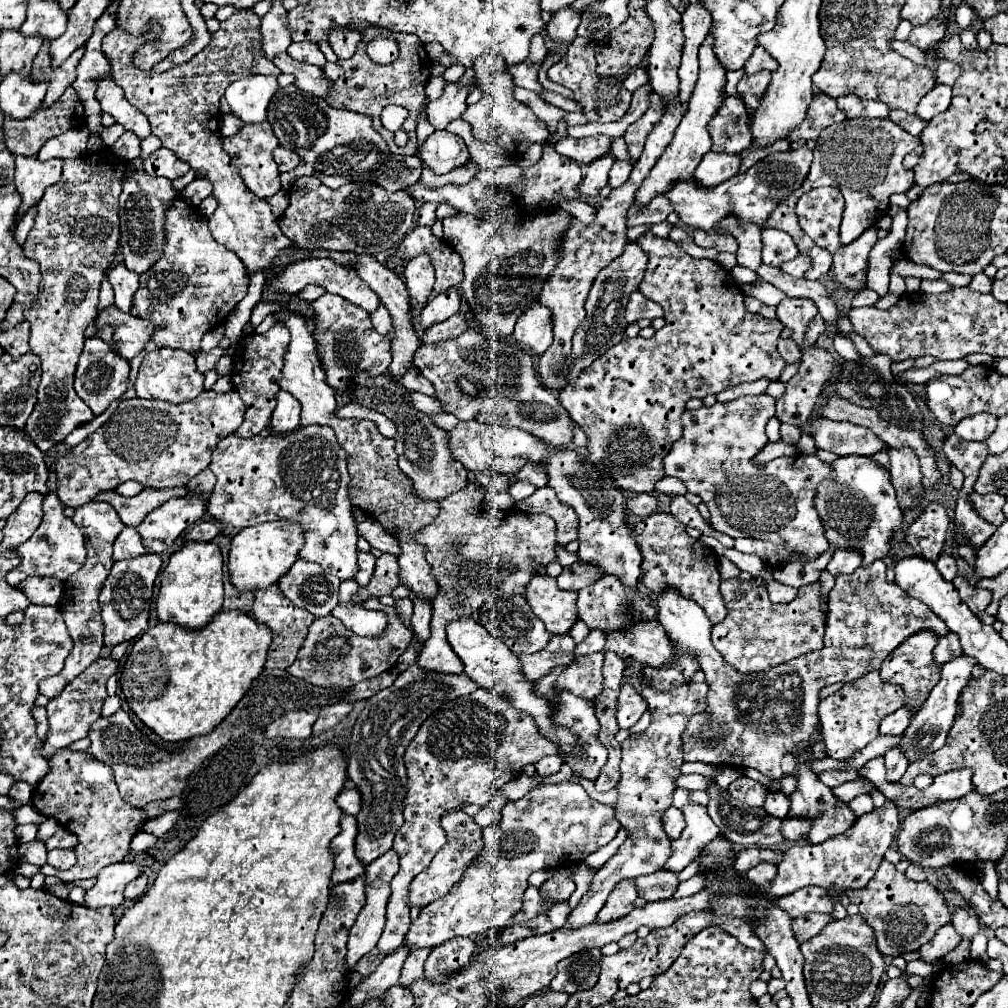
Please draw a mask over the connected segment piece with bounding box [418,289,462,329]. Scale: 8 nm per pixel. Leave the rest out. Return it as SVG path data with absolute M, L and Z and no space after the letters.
M450 289L446 293L440 293L436 295L434 299L428 301L428 305L422 309L418 321L420 321L420 327L422 329L428 329L430 325L434 323L440 323L440 321L446 321L450 319L454 313L458 313L460 309L460 289Z

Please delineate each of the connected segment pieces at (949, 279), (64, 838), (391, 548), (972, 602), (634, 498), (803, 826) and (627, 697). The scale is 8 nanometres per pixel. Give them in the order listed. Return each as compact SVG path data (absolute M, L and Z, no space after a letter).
M946 273L944 275L944 281L952 287L966 287L970 283L970 275L960 275L960 273Z
M60 827L58 833L46 841L48 851L52 851L52 849L74 849L76 845L78 845L76 835L74 833L68 833L64 827Z
M366 519L366 521L356 521L356 527L360 529L360 537L364 537L374 549L380 549L382 553L392 553L392 555L400 555L400 543L394 535L386 533L382 529L382 525L378 525L374 519Z
M956 577L952 583L954 583L954 587L958 589L962 601L970 607L972 613L980 613L980 611L984 611L984 609L992 603L992 591L980 589L980 587L976 587L976 585L970 585L970 583L968 583L966 579L962 579L962 577Z
M628 495L626 497L626 513L636 517L648 517L648 513L658 511L658 501L654 495Z
M786 817L780 827L780 833L786 841L806 841L808 831L810 831L808 817Z
M622 685L622 691L618 697L618 713L616 713L618 725L622 729L630 729L644 715L646 709L648 709L648 703L642 699L642 695L630 685Z

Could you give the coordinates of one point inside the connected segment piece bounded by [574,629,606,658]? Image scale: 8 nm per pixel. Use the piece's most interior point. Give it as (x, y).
(596, 640)

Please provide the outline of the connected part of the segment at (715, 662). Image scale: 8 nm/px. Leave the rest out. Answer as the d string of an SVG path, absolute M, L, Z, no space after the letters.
M874 561L870 567L866 567L866 569L862 569L862 567L858 567L854 573L850 573L850 575L842 575L842 577L838 577L836 579L836 585L834 585L834 589L830 591L830 599L828 599L828 607L830 607L830 615L828 615L828 625L826 625L826 637L824 637L824 647L820 649L820 651L814 651L814 653L806 653L806 655L802 655L802 657L798 657L798 659L794 659L794 661L788 661L788 663L782 663L782 665L776 665L774 669L768 669L768 671L762 671L762 673L738 673L732 665L728 665L724 659L722 659L722 655L714 649L714 645L712 645L712 639L710 639L710 633L712 633L712 623L708 621L708 617L706 617L706 613L702 613L702 607L698 607L698 605L694 605L694 601L690 601L690 599L686 599L686 597L678 597L678 593L674 593L672 589L670 589L670 593L662 593L662 597L658 597L658 621L664 625L664 629L666 629L666 633L668 633L668 639L678 647L678 651L680 653L688 653L688 655L692 655L698 663L700 663L700 669L704 671L704 675L706 675L706 685L708 685L708 695L706 695L706 703L708 703L708 707L706 707L706 711L704 713L700 713L700 715L694 715L692 719L690 719L690 723L688 723L688 727L686 727L686 731L682 733L682 751L684 751L684 761L702 761L702 763L710 763L710 765L716 765L716 767L752 767L752 769L758 769L760 773L764 773L766 777L782 777L782 769L780 769L780 761L782 761L782 757L786 755L786 753L792 753L794 751L794 747L798 745L798 741L808 741L810 737L820 737L820 725L818 725L818 703L820 703L820 689L822 687L826 687L826 685L832 685L832 683L838 683L838 681L844 681L844 679L848 679L848 681L854 681L854 679L858 679L858 677L864 677L866 673L870 673L870 671L874 671L874 669L880 669L880 665L882 665L882 661L900 645L900 643L904 643L910 635L914 635L914 633L918 633L918 631L932 631L934 635L938 635L938 637L944 637L944 635L948 635L950 633L950 629L946 627L946 623L936 615L936 613L930 613L930 609L926 609L926 605L922 605L922 601L918 601L918 599L912 599L906 591L902 591L896 583L888 583L886 581L886 565L884 565L884 561Z

